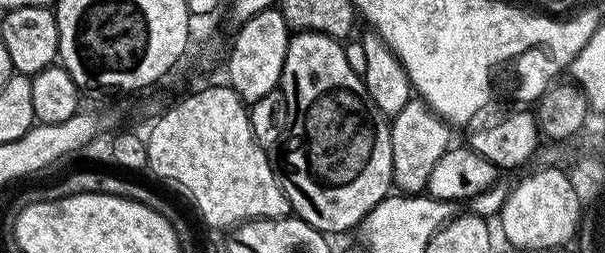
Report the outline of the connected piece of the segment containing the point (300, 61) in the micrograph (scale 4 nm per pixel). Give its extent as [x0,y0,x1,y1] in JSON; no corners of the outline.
[271,31,393,235]

